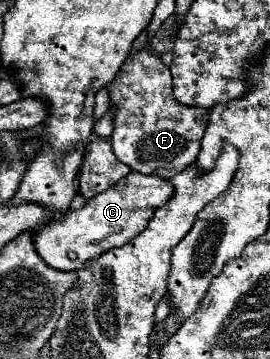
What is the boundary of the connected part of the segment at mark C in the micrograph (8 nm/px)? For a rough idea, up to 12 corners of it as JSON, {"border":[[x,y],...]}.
{"border":[[130,172],[34,234],[40,258],[80,270],[140,234],[174,196]]}

